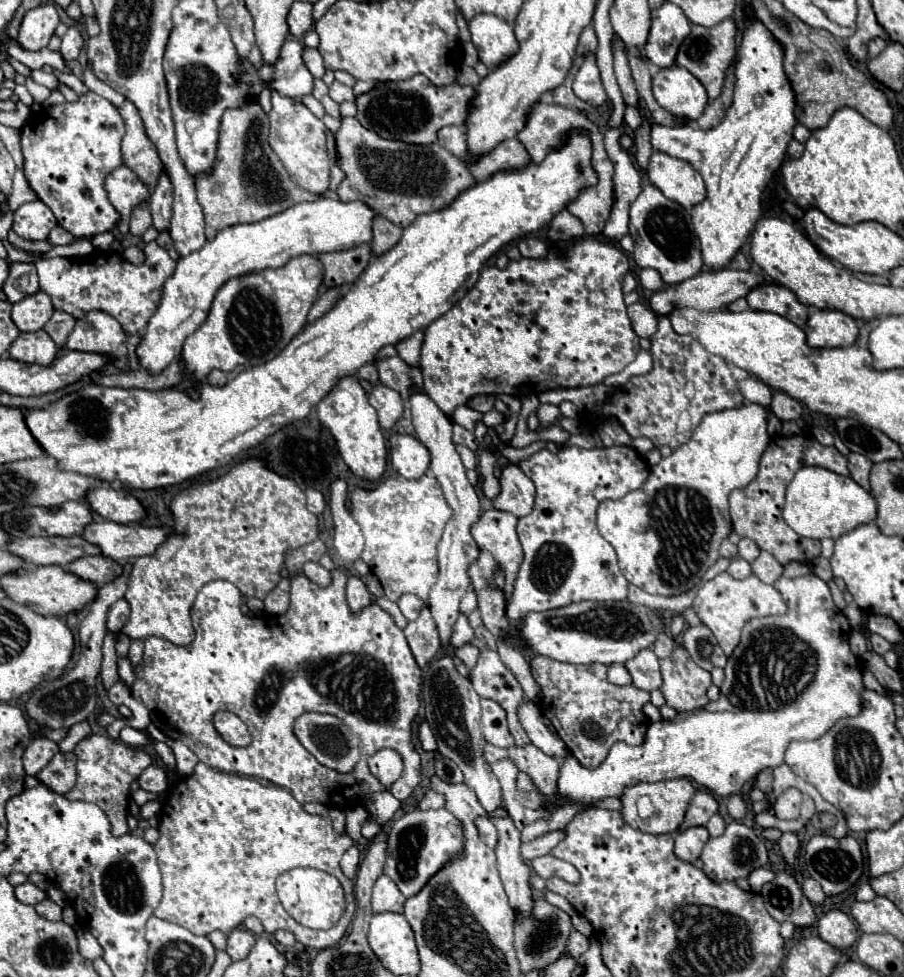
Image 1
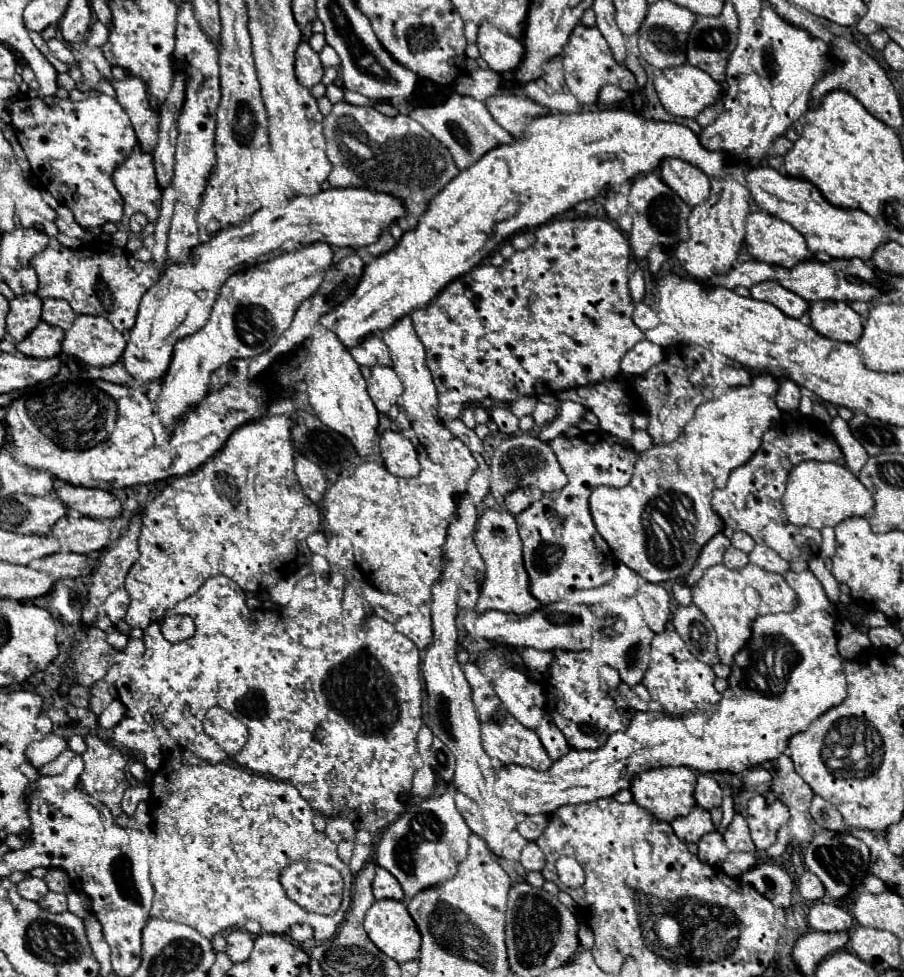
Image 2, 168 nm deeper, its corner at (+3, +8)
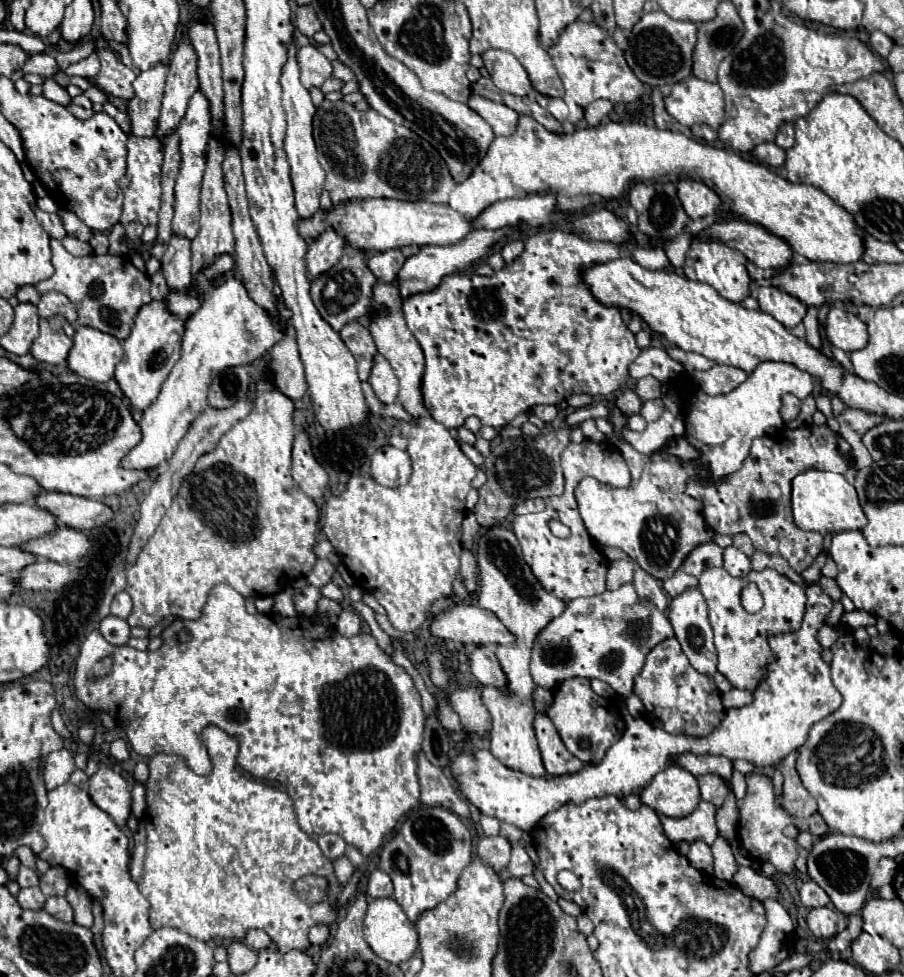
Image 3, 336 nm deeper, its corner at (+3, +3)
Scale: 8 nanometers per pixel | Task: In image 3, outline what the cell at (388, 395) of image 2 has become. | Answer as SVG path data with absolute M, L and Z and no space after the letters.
M380 353L374 355L374 367L372 367L372 373L370 373L368 383L372 385L374 393L378 395L378 399L382 403L388 405L388 403L394 403L396 401L398 379L396 379L394 369L390 367L390 363Z

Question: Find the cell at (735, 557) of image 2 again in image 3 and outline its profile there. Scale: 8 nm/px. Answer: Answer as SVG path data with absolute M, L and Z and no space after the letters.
M736 547L724 549L724 569L734 577L746 577L752 571L750 559Z

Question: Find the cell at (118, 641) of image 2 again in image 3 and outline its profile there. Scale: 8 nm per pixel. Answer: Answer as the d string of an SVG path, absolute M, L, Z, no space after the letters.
M108 615L100 621L100 633L112 645L126 645L130 639L130 625L126 623L126 619Z

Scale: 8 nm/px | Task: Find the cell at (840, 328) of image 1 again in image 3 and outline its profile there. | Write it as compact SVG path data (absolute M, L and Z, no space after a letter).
M832 307L826 319L826 337L830 343L846 353L864 349L868 343L866 323L844 307Z

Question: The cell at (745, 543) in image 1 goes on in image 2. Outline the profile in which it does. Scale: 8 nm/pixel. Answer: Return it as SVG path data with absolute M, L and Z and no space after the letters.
M734 532L734 536L732 536L732 546L748 554L748 552L756 546L756 542L754 542L746 532Z

